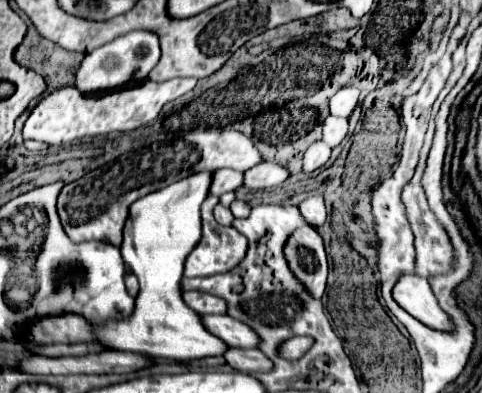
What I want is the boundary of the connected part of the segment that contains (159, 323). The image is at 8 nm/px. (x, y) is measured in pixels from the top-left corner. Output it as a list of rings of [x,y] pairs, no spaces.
[[[200,171],[160,191],[148,193],[130,205],[124,227],[124,243],[120,251],[124,261],[130,265],[132,273],[140,281],[134,315],[124,321],[112,321],[92,327],[80,315],[64,313],[60,317],[46,317],[34,323],[26,333],[26,339],[36,345],[80,343],[98,339],[110,349],[146,353],[150,357],[184,363],[206,357],[222,357],[228,351],[228,345],[204,327],[202,317],[184,303],[180,293],[184,261],[200,241],[200,205],[208,195],[210,183],[212,173]]]

